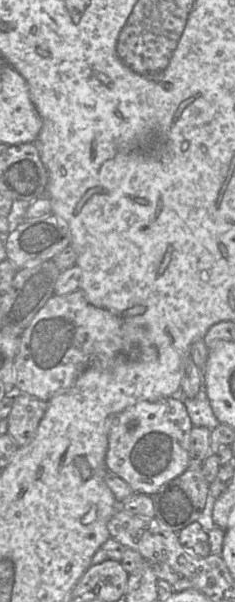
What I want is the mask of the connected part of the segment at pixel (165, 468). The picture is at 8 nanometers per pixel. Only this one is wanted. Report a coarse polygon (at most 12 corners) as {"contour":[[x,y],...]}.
{"contour":[[180,396],[112,419],[106,469],[153,496],[188,468]]}

